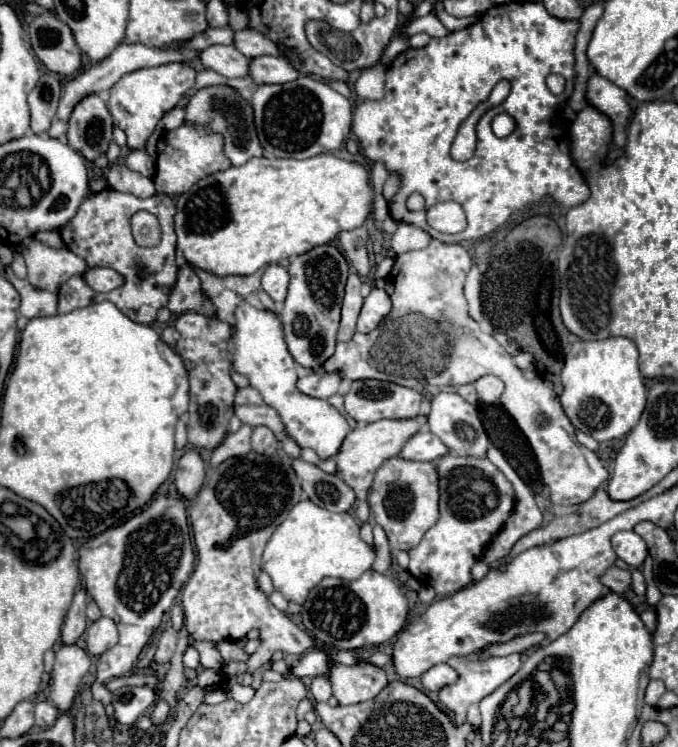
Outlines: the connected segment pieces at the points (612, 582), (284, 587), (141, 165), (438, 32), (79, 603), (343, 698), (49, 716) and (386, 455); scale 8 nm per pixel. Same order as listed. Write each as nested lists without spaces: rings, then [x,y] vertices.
[[[613,565],[613,567],[609,567],[609,569],[603,573],[601,581],[603,581],[603,585],[607,585],[611,591],[623,593],[623,591],[631,585],[631,575],[629,575],[629,571],[623,571],[623,569],[619,569],[619,567]]]
[[[299,501],[287,519],[273,531],[265,551],[263,551],[263,571],[269,573],[273,579],[275,589],[289,601],[303,603],[309,591],[323,579],[323,577],[339,577],[339,579],[357,579],[365,571],[371,569],[375,561],[375,551],[359,537],[359,525],[351,513],[331,513],[327,509],[317,507],[311,501]]]
[[[131,151],[127,155],[127,167],[149,179],[155,175],[155,161],[145,151]]]
[[[429,13],[417,21],[413,21],[409,27],[405,27],[407,35],[415,35],[415,33],[427,33],[429,37],[445,37],[449,31],[445,29],[445,25],[435,17],[435,13]]]
[[[79,589],[73,597],[73,603],[67,611],[63,629],[61,629],[61,639],[65,645],[75,645],[77,639],[83,635],[87,627],[87,617],[85,617],[85,605],[87,605],[87,593]]]
[[[365,661],[355,665],[331,663],[329,683],[339,705],[351,705],[375,699],[387,685],[387,675],[381,667]]]
[[[37,703],[35,705],[35,723],[41,729],[51,727],[53,721],[57,719],[57,715],[59,715],[59,711],[57,711],[57,707],[53,703]]]
[[[417,415],[417,417],[411,417],[411,419],[381,419],[381,421],[375,421],[375,423],[367,423],[367,425],[359,425],[357,429],[353,429],[345,441],[343,441],[343,447],[341,451],[337,453],[337,469],[339,469],[339,475],[343,477],[343,481],[355,491],[357,495],[357,519],[359,521],[369,521],[369,505],[367,505],[367,493],[371,489],[371,481],[373,481],[373,475],[375,471],[379,469],[379,465],[385,461],[385,459],[391,459],[395,455],[401,453],[403,445],[415,435],[419,433],[419,429],[427,423],[427,417],[425,415]]]

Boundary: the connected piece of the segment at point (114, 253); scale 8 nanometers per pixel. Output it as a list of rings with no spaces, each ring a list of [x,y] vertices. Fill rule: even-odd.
[[[103,189],[91,197],[87,197],[77,215],[61,227],[61,239],[77,257],[81,257],[87,267],[113,267],[125,277],[125,285],[113,289],[109,293],[95,293],[81,275],[67,279],[59,287],[59,313],[69,313],[77,307],[87,307],[99,301],[111,301],[135,323],[153,323],[157,319],[157,311],[167,305],[167,297],[177,281],[177,261],[175,261],[175,231],[173,231],[173,213],[175,203],[169,195],[157,193],[147,199],[139,199],[129,193]],[[139,209],[149,209],[161,219],[163,239],[157,247],[139,247],[131,235],[131,217]]]

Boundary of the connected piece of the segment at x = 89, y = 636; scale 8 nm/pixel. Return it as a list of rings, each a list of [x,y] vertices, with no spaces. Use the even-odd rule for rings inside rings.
[[[99,617],[93,621],[85,633],[85,643],[87,643],[87,653],[93,657],[103,655],[107,649],[111,649],[117,643],[117,627],[111,619]]]

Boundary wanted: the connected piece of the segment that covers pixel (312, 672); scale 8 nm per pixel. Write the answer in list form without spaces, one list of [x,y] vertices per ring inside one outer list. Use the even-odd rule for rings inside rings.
[[[311,649],[303,655],[303,659],[299,661],[297,667],[293,667],[291,671],[295,677],[319,677],[319,675],[327,675],[327,657],[323,651]]]

